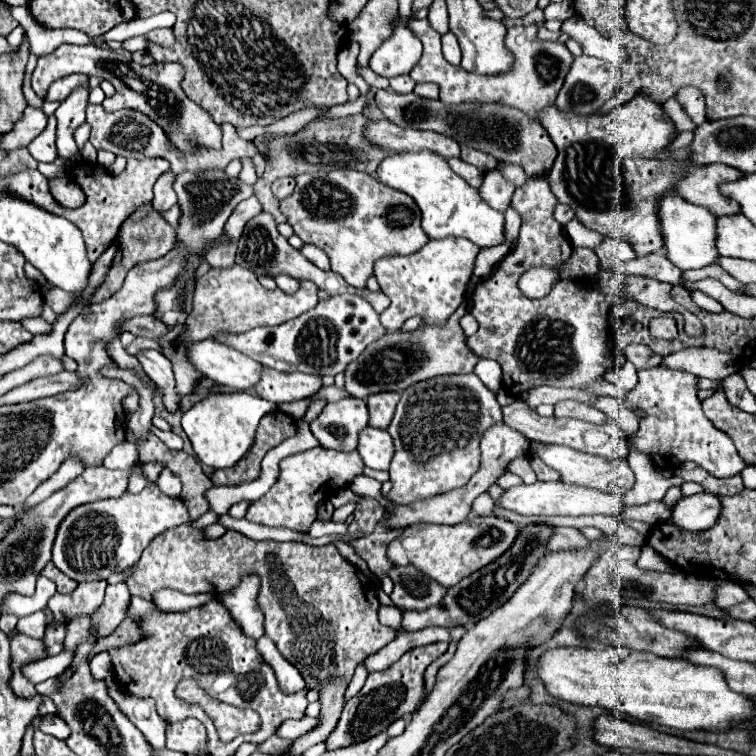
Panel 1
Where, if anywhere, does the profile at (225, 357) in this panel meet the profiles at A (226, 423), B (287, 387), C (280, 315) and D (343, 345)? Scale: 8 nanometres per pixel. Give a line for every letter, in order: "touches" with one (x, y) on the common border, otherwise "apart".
A: touches (236, 392)
B: touches (260, 378)
C: touches (202, 339)
D: touches (240, 351)

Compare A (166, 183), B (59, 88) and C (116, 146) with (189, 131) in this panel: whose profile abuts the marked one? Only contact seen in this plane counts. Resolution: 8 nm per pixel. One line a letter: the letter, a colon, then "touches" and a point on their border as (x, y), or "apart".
A: apart
B: touches (62, 77)
C: touches (165, 131)

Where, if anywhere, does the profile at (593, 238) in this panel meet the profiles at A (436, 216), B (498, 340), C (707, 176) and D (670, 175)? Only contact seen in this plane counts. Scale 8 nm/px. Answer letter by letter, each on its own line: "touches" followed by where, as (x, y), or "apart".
A: apart
B: touches (567, 236)
C: apart
D: touches (588, 227)

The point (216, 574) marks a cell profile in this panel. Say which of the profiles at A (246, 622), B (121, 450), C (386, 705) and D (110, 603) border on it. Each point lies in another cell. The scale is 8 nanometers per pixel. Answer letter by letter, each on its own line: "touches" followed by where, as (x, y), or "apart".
A: touches (256, 597)
B: touches (136, 449)
C: touches (337, 722)
D: touches (127, 588)

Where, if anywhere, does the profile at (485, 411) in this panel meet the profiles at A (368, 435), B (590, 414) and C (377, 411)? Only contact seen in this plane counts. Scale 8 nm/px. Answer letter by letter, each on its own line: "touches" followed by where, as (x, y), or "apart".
A: touches (393, 447)
B: apart
C: touches (394, 411)

